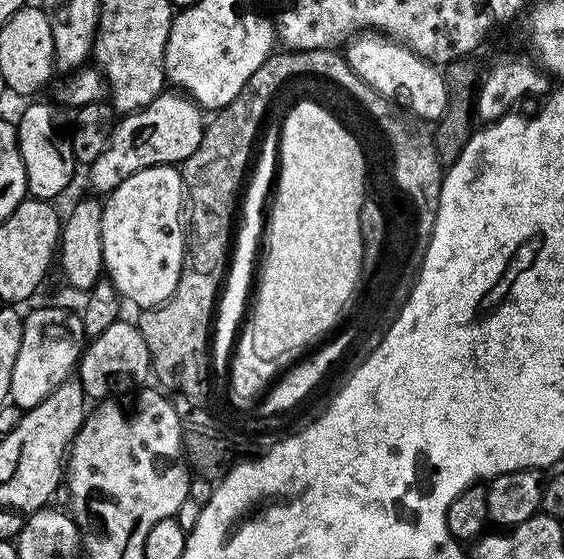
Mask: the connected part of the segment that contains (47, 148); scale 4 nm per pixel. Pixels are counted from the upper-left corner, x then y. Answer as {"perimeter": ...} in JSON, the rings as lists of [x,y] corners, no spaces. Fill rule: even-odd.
{"perimeter":[[[39,100],[28,101],[31,103],[24,108],[23,115],[17,118],[19,151],[25,164],[27,192],[32,198],[55,200],[58,194],[66,192],[67,185],[74,180],[77,163],[65,122],[59,119],[58,112],[54,110],[56,107],[50,101],[49,103],[35,101]]]}

